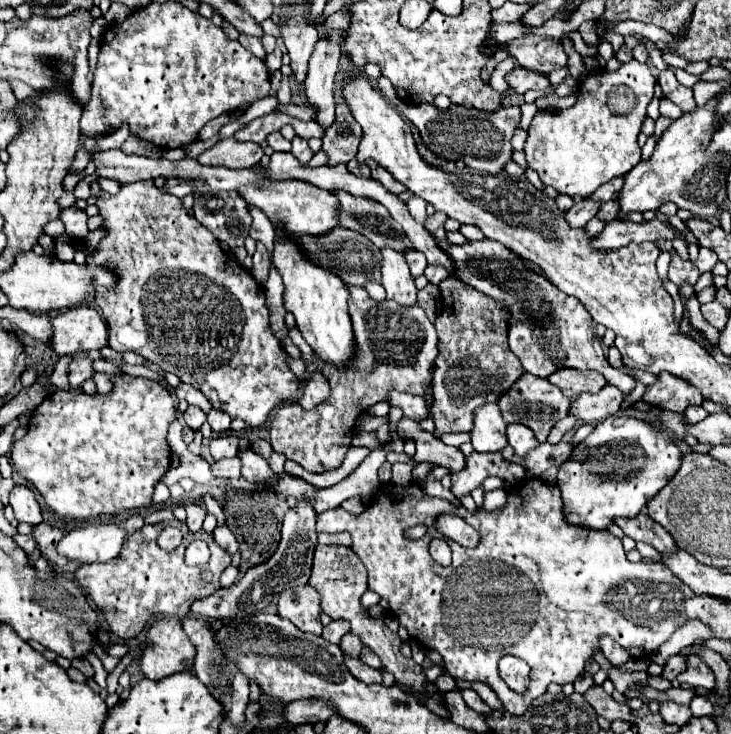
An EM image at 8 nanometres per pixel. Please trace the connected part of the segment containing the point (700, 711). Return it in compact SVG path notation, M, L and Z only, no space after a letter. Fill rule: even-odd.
M696 695L689 704L693 716L712 716L713 715L713 705L711 701L701 695Z

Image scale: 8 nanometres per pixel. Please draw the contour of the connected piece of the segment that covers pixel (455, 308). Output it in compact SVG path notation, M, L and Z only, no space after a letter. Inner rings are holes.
M446 278L438 284L442 310L434 322L438 332L438 358L434 370L434 434L468 432L474 426L474 410L478 406L498 402L510 386L522 376L522 364L514 358L506 342L506 306L486 298L480 290Z

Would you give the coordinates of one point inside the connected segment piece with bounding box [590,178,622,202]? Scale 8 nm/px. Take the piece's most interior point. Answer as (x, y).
(606, 191)

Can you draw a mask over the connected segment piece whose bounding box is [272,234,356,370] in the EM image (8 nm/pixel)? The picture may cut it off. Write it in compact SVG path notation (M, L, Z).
M276 234L274 240L272 260L284 282L284 308L294 314L298 330L302 332L304 340L312 346L312 350L324 362L334 364L334 368L338 370L344 370L352 362L356 350L354 328L348 312L350 292L338 276L308 262L306 258L302 258L302 252L298 250L298 246L294 246L294 242L282 242L278 240L278 236L280 234Z

